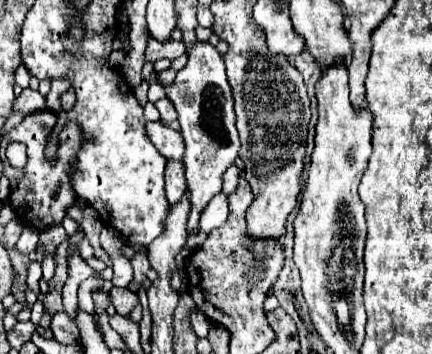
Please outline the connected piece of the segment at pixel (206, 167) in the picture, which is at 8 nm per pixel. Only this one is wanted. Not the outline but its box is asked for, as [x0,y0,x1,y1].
[166,40,240,236]

